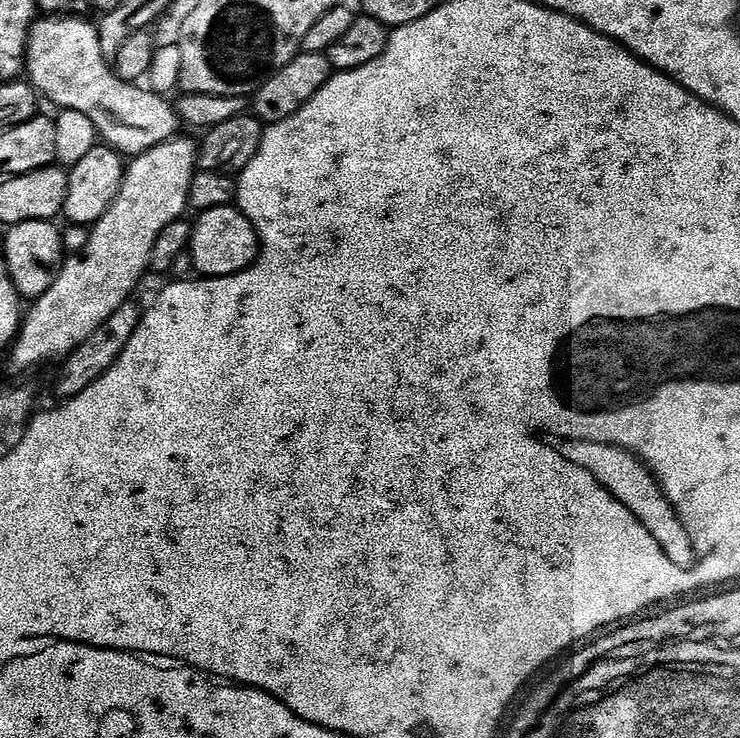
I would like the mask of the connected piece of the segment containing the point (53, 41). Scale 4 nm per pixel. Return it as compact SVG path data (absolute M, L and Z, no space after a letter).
M46 16L37 19L33 24L31 31L28 36L27 54L25 56L25 69L27 77L31 82L32 86L43 96L43 94L49 98L49 100L60 110L76 111L86 117L93 124L96 129L97 135L103 140L109 147L115 148L117 152L125 157L131 158L134 156L140 156L145 153L146 150L152 149L154 146L160 145L164 141L173 139L180 130L179 116L175 109L171 106L171 103L163 96L157 95L155 92L146 89L145 87L136 85L135 83L123 82L117 78L113 72L113 69L109 66L109 63L105 60L101 54L101 44L99 29L94 25L90 24L80 18L79 16Z

